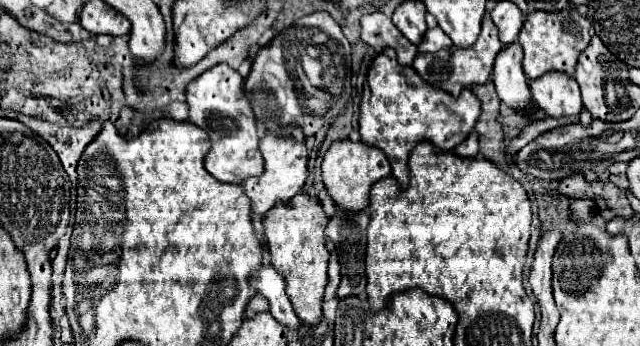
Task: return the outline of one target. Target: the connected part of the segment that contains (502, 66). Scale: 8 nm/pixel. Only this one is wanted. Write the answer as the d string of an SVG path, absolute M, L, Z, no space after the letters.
M511 43L499 51L493 69L495 89L499 99L513 111L521 111L523 115L535 115L537 107L531 99L521 61L523 49L519 43Z

